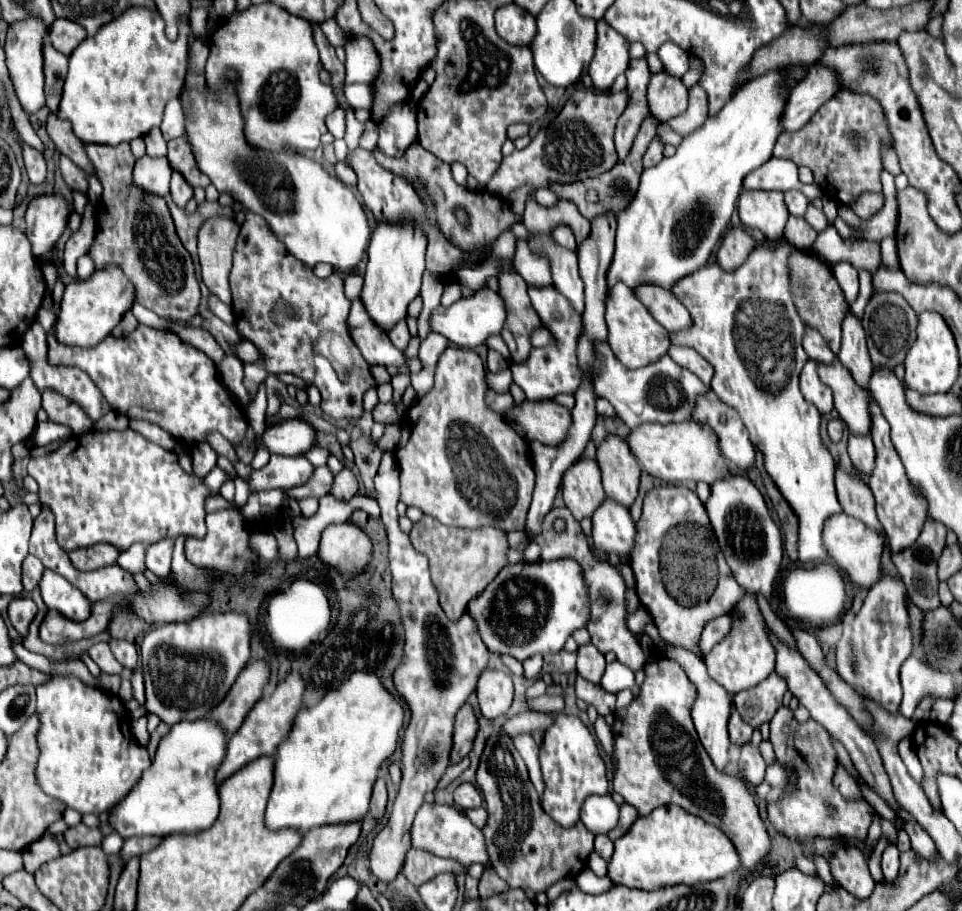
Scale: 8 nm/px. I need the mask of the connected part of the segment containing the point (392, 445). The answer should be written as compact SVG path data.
M388 426L384 436L378 440L378 448L383 451L395 451L398 446L398 440L400 440L400 426Z

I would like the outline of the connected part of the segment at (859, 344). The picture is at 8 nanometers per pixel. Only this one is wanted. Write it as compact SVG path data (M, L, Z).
M848 314L842 322L842 348L840 362L850 370L854 382L868 392L868 380L872 376L872 362L866 350L866 334L858 318Z

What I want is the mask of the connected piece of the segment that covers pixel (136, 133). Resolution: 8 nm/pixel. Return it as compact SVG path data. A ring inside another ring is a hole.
M128 8L116 20L104 24L92 38L86 38L70 56L70 68L64 82L64 92L58 118L72 124L72 132L84 144L120 144L134 138L146 136L150 128L162 122L162 112L166 102L172 96L180 96L186 78L186 58L188 58L188 24L180 24L180 36L176 42L170 42L164 34L164 20L156 10L148 8Z

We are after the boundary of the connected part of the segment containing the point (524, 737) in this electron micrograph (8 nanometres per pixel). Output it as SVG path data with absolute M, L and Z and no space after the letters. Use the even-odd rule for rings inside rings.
M518 734L512 738L516 744L516 750L520 752L520 756L524 758L528 772L530 772L530 780L534 784L534 788L538 790L538 794L542 796L544 792L544 782L542 782L542 774L540 774L540 764L538 764L538 746L532 740L530 734Z

